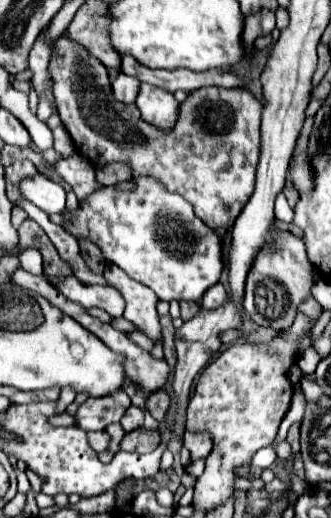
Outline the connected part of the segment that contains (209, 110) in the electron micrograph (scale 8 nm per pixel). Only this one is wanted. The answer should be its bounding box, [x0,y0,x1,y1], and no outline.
[48,36,262,228]

